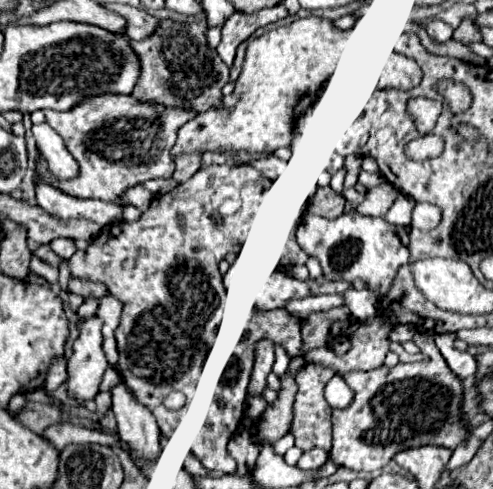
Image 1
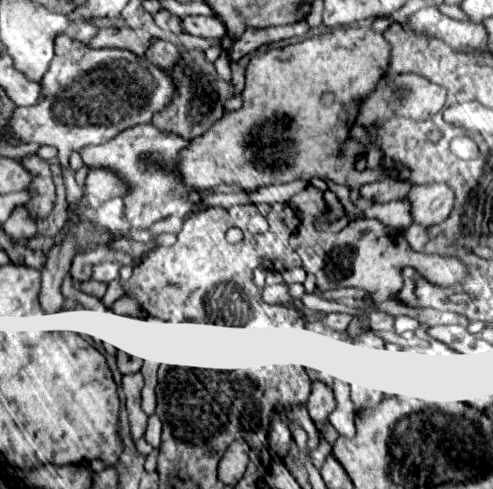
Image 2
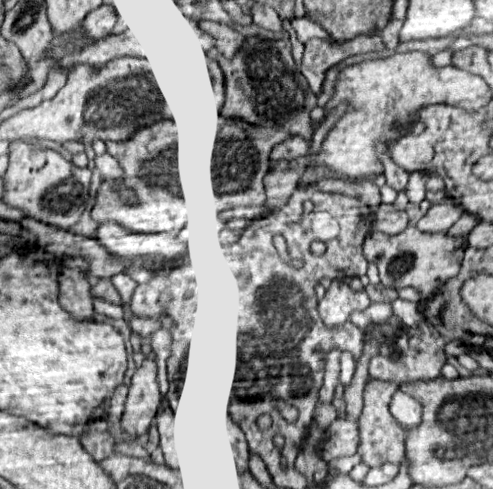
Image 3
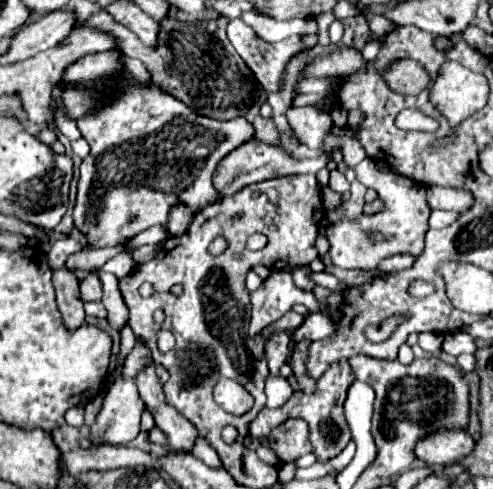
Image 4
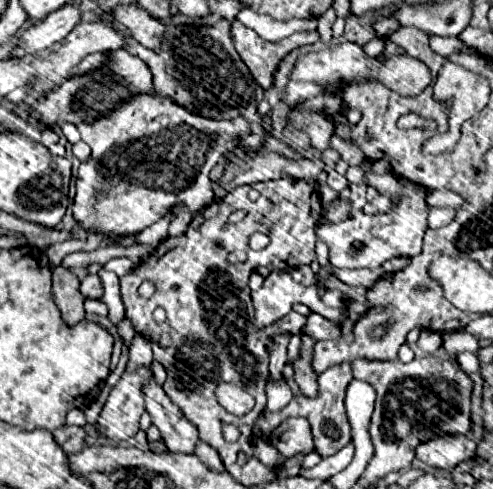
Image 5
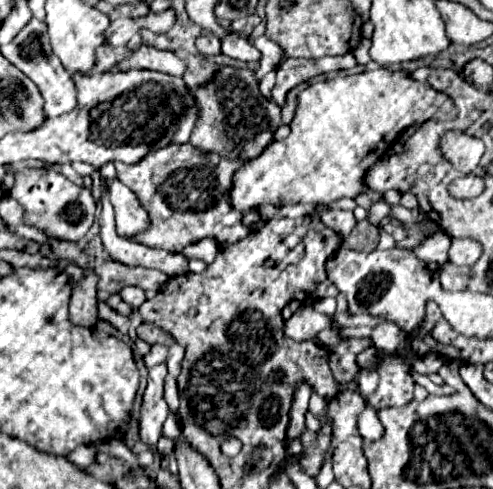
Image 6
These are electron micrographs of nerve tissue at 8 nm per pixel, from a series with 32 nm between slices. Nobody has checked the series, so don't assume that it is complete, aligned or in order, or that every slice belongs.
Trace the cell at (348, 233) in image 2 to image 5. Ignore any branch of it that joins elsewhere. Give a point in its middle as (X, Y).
(367, 241)

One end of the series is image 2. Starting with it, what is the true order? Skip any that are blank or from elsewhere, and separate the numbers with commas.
2, 6, 1, 3, 5, 4

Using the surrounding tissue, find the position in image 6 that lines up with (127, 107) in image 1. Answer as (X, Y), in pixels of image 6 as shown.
(187, 153)

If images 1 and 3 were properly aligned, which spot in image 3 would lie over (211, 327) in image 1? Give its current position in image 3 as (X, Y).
(304, 349)

